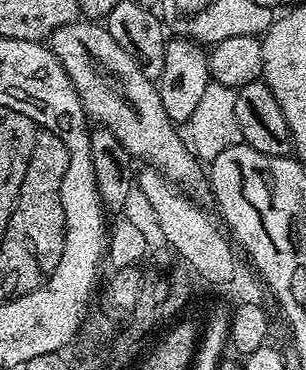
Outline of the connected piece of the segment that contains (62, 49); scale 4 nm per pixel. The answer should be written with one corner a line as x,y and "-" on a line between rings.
79,19
68,23
50,33
48,47
64,67
72,87
76,87
76,95
84,107
87,118
95,126
112,131
112,135
116,135
116,139
124,143
124,147
130,152
135,162
142,161
138,163
157,169
187,194
198,199
211,196
203,162
194,156
194,151
190,148
187,138
180,132
179,126
168,119
168,111
164,111
164,103
158,94
157,84
149,81
136,67
136,63
132,63
132,58
120,48
120,43
116,43
116,39
108,35
105,24
95,23
90,19

